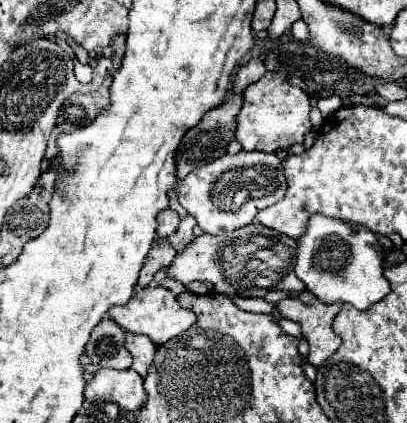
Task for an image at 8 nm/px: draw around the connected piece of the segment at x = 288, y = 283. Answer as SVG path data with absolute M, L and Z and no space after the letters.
M252 222L230 234L202 234L194 238L182 252L176 254L172 264L166 268L166 274L168 278L178 280L182 284L190 284L194 280L210 282L214 286L214 292L226 296L264 298L272 290L304 290L304 284L294 274L294 258L296 240L276 230L270 230L260 222Z

